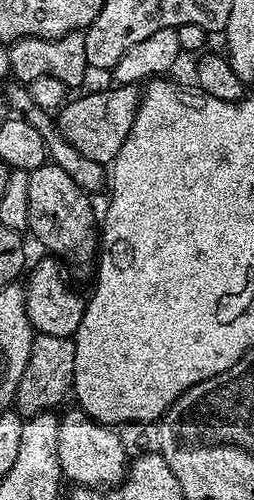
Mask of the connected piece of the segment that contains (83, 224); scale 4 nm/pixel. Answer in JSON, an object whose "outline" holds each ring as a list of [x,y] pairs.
{"outline":[[[47,164],[30,171],[30,179],[28,180],[28,216],[30,224],[29,233],[34,233],[44,245],[47,246],[51,255],[57,256],[59,259],[70,262],[90,262],[93,263],[96,258],[96,251],[100,246],[100,234],[94,230],[94,206],[90,203],[91,195],[80,187],[76,186],[64,169]]]}

